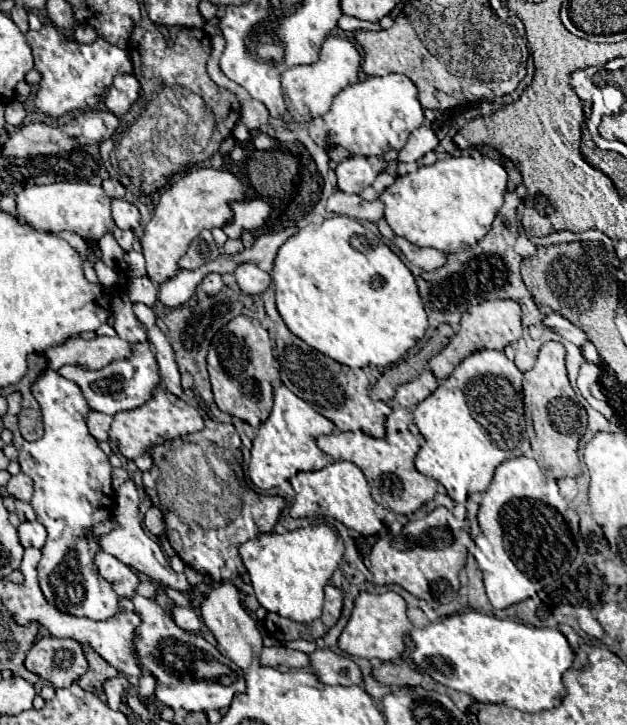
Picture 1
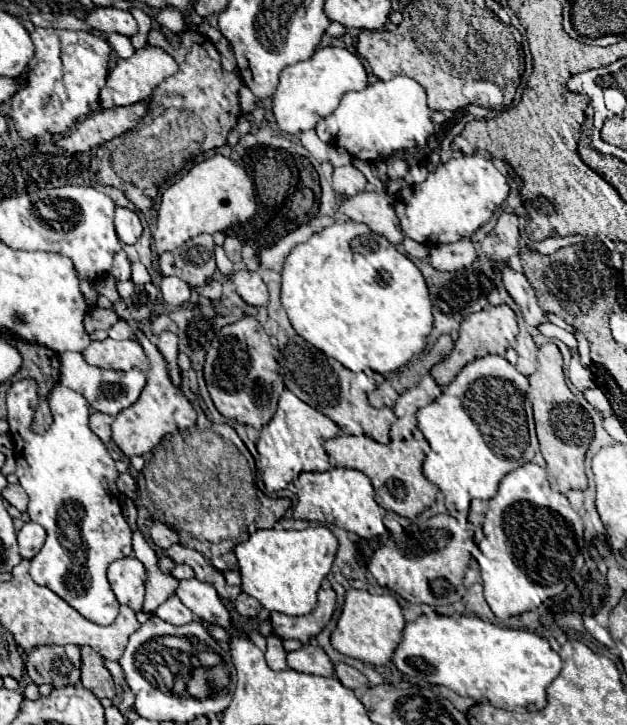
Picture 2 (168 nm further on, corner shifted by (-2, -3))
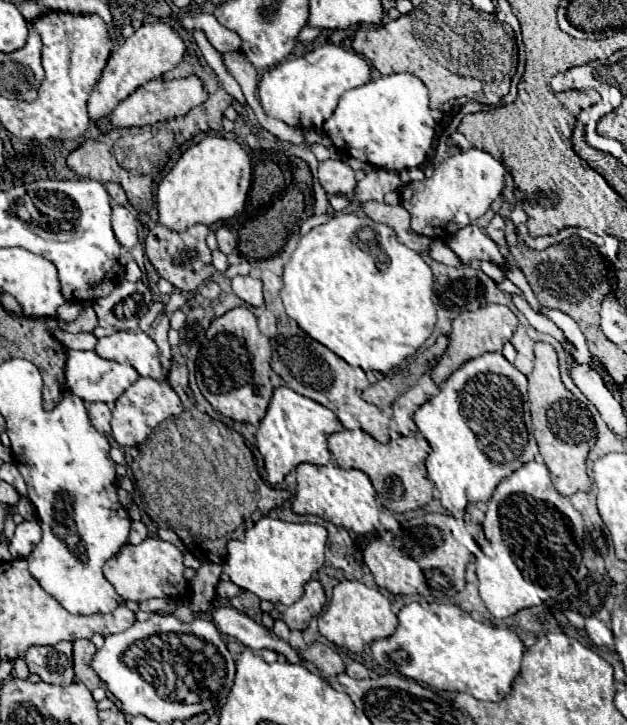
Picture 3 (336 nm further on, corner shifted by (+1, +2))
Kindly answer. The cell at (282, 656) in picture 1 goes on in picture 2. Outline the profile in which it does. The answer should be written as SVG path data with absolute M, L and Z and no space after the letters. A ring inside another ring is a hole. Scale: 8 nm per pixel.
M303 645L299 651L287 653L287 665L301 673L333 677L333 663L327 659L327 653L321 647Z

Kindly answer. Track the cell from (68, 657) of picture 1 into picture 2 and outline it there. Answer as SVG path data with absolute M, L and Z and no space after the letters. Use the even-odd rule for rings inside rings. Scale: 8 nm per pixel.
M41 645L41 647L35 647L27 655L25 669L27 669L31 681L37 683L37 685L49 683L55 689L67 687L67 685L77 685L81 681L81 653L79 653L79 647L77 645Z

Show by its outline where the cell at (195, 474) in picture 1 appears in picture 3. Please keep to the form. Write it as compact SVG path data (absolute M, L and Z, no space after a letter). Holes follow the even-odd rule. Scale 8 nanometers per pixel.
M184 412L158 424L138 450L140 470L146 480L144 502L148 504L148 516L158 528L174 530L202 562L222 564L226 560L226 542L238 530L236 520L240 520L240 512L256 522L282 506L290 496L286 490L266 486L244 438L220 420L200 420L192 412ZM232 502L240 504L242 510L236 512Z

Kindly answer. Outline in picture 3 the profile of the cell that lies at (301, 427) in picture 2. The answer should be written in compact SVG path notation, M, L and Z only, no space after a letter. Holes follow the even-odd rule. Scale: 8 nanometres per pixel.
M280 386L274 390L274 396L270 400L268 412L262 418L256 434L256 446L264 458L268 482L280 484L288 472L292 472L298 464L310 462L310 464L328 464L330 450L328 450L328 436L342 430L340 420L332 410L326 406L294 392L288 386Z

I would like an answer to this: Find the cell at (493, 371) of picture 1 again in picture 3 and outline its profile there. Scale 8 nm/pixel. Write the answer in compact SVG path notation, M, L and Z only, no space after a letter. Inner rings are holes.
M498 352L482 354L462 364L440 386L440 392L414 414L414 422L431 448L426 460L428 478L438 488L442 506L454 518L462 518L464 508L472 502L488 502L506 476L538 454L532 434L526 432L522 394L512 378L524 378L524 374ZM468 426L484 428L484 450ZM486 450L492 452L494 462Z

